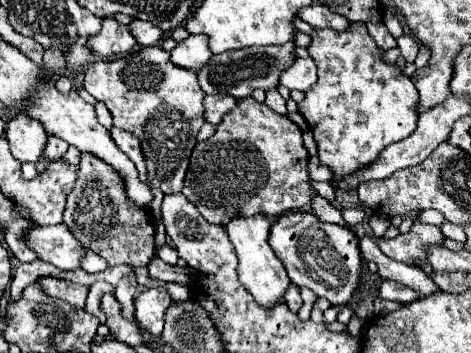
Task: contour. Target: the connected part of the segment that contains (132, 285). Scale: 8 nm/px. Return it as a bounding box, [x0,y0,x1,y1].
[115,273,137,321]

